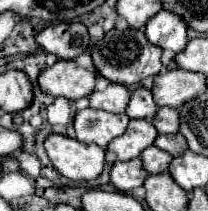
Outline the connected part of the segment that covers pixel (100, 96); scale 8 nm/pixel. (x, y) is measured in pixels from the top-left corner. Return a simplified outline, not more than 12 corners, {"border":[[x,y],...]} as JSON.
{"border":[[117,83],[89,95],[91,109],[123,113],[129,91]]}

